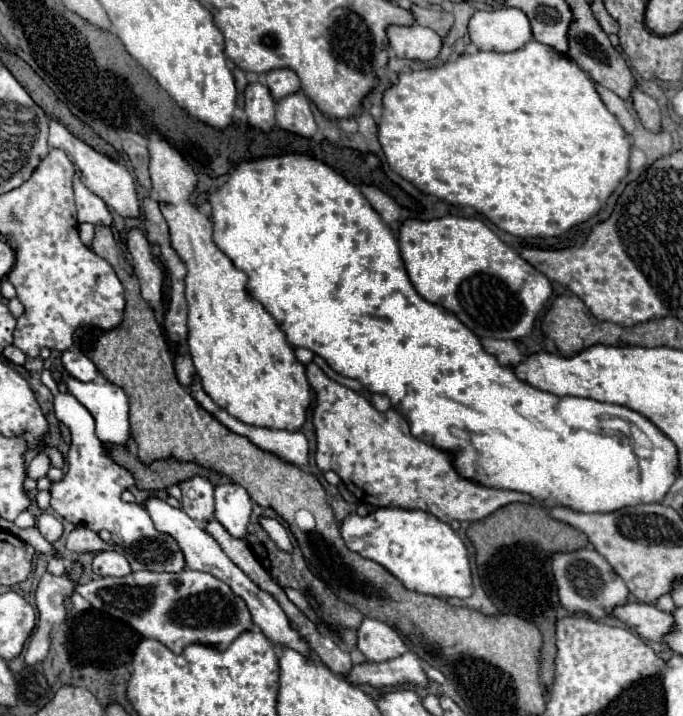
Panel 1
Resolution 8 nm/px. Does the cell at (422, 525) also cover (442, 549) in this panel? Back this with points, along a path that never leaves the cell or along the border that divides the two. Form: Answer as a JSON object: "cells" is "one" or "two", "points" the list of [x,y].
{"cells":"one","points":[[418,548]]}

